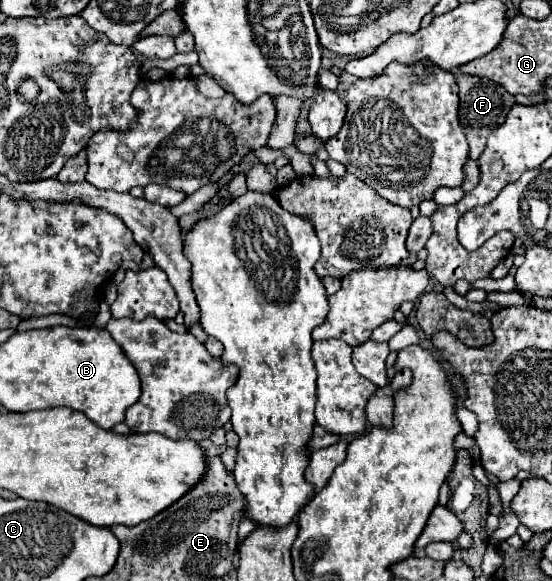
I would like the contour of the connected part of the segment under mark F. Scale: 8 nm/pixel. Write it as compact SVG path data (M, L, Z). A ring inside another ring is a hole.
M456 74L456 84L460 88L460 124L464 126L464 132L466 132L468 144L470 144L470 158L478 160L484 150L488 134L494 132L506 120L506 116L508 116L510 108L516 104L516 100L500 84L496 84L488 78Z

